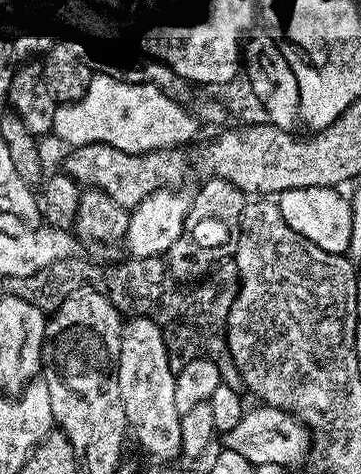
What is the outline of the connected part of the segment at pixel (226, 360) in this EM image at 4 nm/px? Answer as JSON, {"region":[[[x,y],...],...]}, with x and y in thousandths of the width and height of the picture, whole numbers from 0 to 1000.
{"region":[[[446,540],[388,546],[368,544],[357,553],[327,565],[324,572],[305,568],[294,576],[263,572],[252,582],[238,580],[241,608],[288,622],[313,648],[330,656],[330,662],[349,669],[410,673],[435,686],[449,698],[460,741],[468,745],[468,776],[485,789],[493,789],[499,778],[510,778],[510,770],[521,770],[524,762],[554,757],[587,759],[607,778],[620,778],[620,787],[626,787],[626,797],[615,802],[615,808],[668,827],[679,808],[662,791],[662,781],[654,778],[637,745],[615,745],[620,728],[629,724],[629,715],[615,715],[615,700],[629,698],[632,660],[640,658],[651,627],[659,624],[657,561],[643,555],[607,561],[596,574],[596,580],[601,578],[598,584],[584,582],[579,589],[540,599],[529,608],[529,614],[535,612],[532,620],[524,622],[515,616],[524,612],[507,610],[471,584],[468,561]]]}

